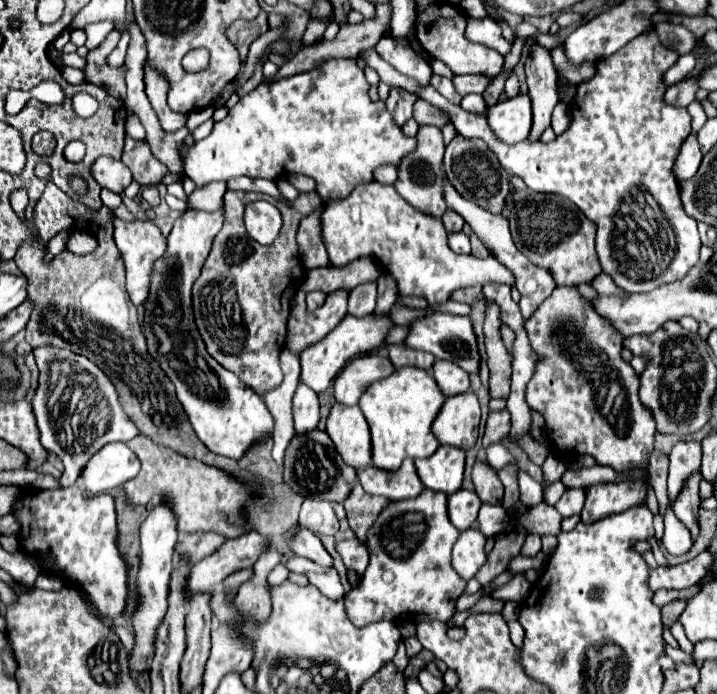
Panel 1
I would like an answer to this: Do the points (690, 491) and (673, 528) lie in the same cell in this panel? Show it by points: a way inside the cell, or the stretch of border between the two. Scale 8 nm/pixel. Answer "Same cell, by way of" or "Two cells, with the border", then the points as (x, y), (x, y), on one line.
Two cells, with the border (671, 506), (676, 518), (683, 522), (684, 526), (691, 532), (693, 541)

